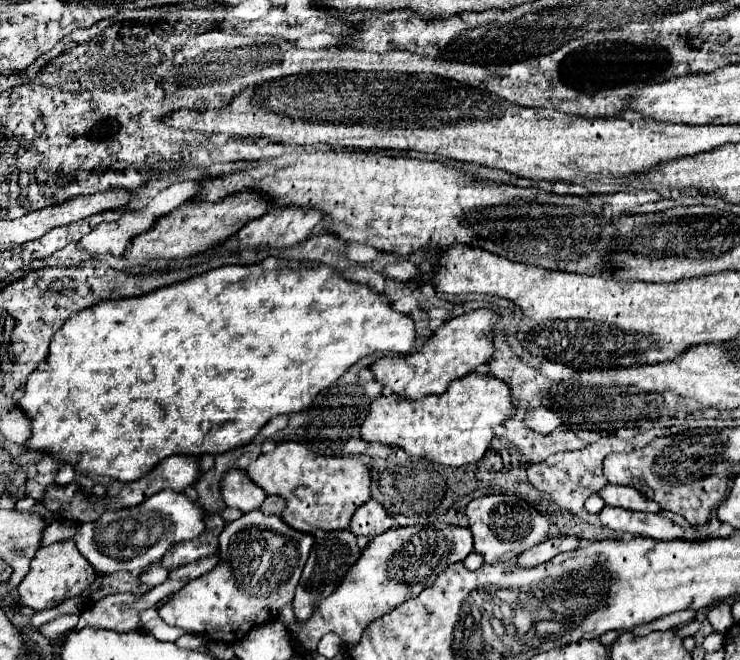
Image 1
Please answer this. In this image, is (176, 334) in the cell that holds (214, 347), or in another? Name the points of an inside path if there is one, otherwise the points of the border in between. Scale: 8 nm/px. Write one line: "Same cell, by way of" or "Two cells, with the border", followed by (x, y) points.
Same cell, by way of (205, 331)

